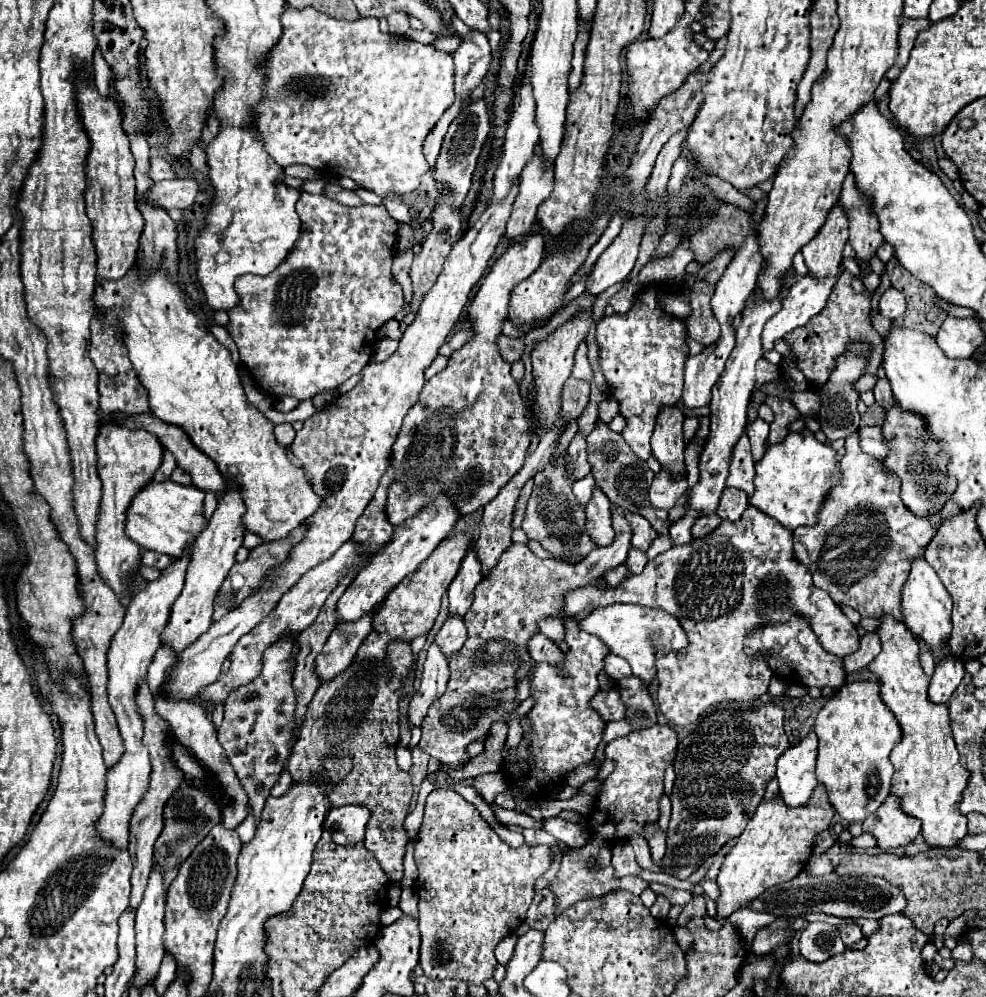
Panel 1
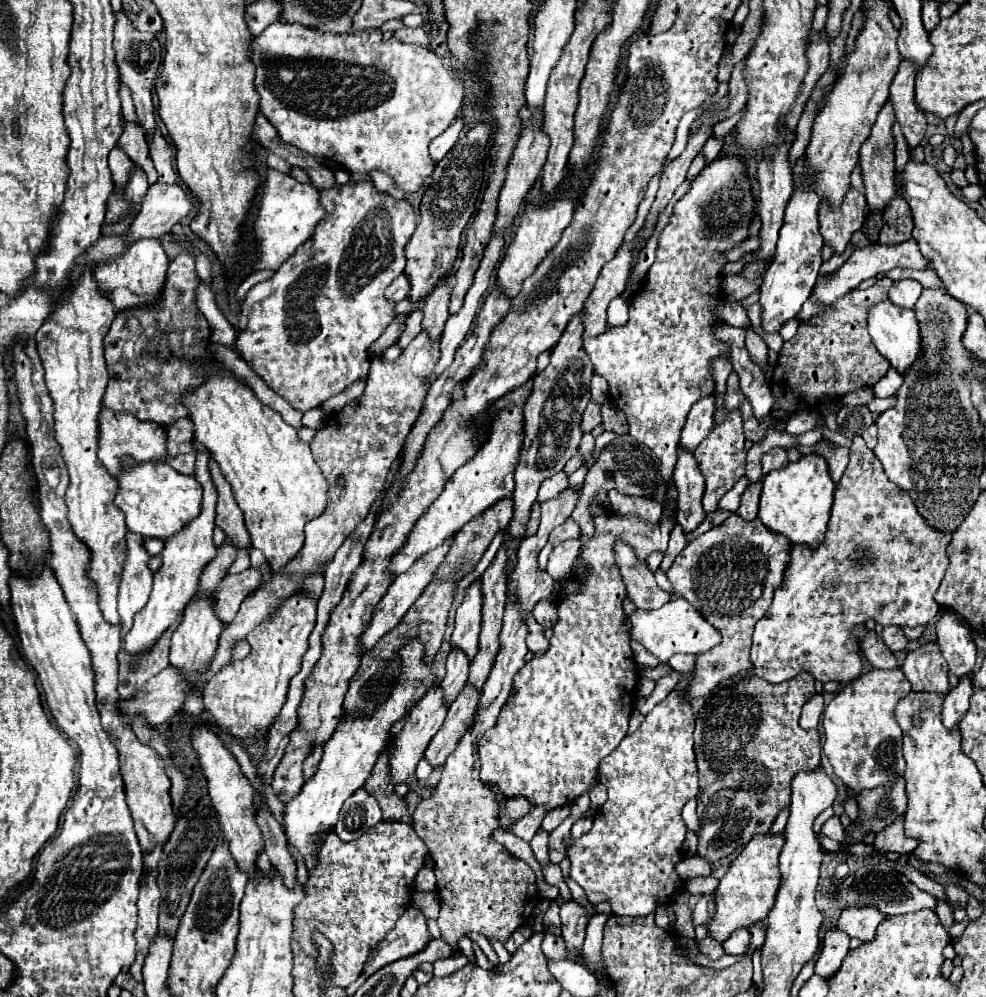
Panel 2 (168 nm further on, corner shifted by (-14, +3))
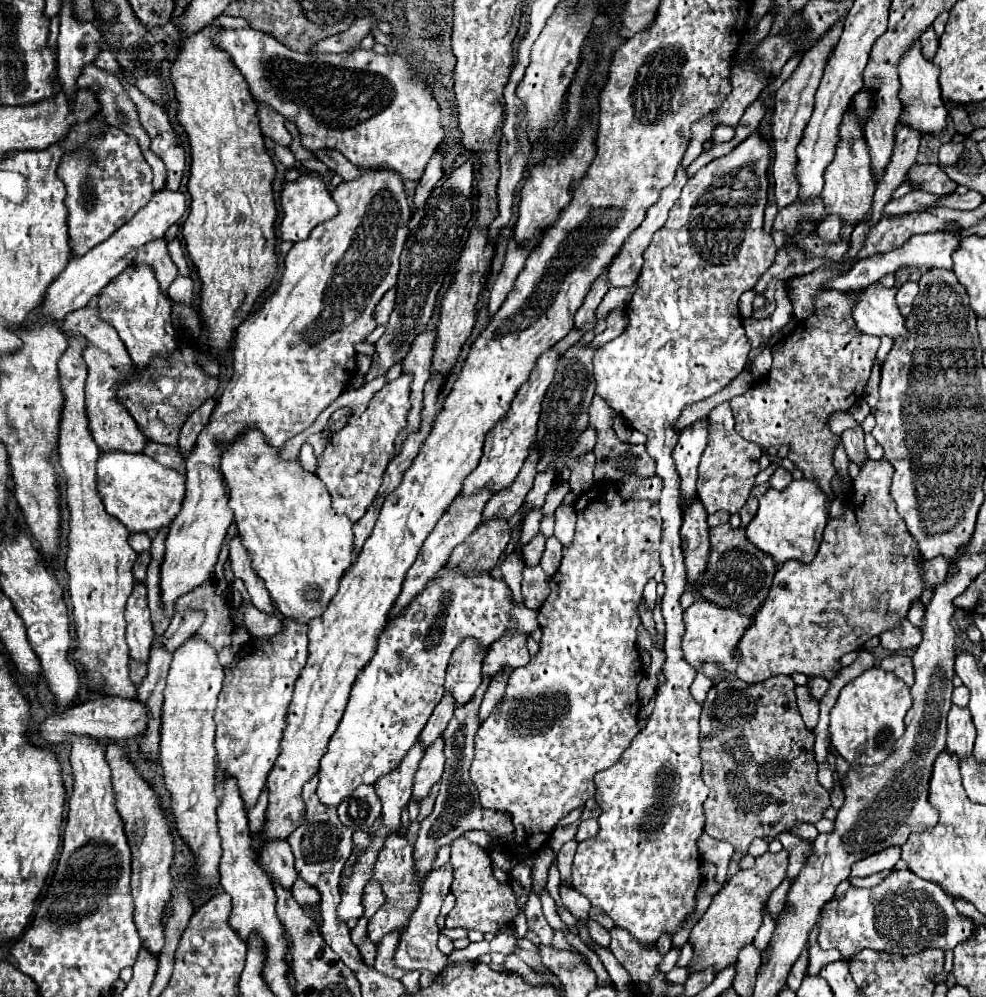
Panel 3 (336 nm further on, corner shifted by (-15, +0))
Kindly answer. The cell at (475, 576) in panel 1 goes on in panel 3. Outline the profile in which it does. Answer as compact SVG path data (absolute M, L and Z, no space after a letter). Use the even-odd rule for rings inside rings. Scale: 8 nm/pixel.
M463 641L457 653L451 655L445 679L445 693L455 701L455 707L467 705L481 685L481 661L485 653L475 653L475 641Z

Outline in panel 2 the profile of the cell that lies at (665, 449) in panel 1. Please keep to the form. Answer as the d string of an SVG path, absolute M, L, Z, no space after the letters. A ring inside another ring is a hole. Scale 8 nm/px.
M678 446L678 462L674 466L674 482L678 488L678 512L676 522L684 532L694 530L706 516L702 508L704 478L700 474L698 462L690 450Z

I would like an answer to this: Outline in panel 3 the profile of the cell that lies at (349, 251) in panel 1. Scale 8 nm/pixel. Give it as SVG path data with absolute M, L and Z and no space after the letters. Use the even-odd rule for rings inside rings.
M369 169L365 173L361 173L357 179L351 179L351 181L343 181L341 185L337 185L333 191L331 191L335 203L339 205L339 215L317 225L307 239L303 241L297 241L291 251L287 253L285 257L285 269L283 269L283 277L281 277L281 283L279 283L279 289L261 305L261 309L255 309L239 327L237 327L237 335L233 339L233 377L231 381L227 383L219 403L215 405L213 413L211 413L211 419L207 423L207 427L199 433L199 439L195 443L195 447L191 449L191 453L185 457L185 499L181 503L181 511L177 513L175 521L171 523L171 531L169 531L169 537L165 541L165 561L161 565L161 597L163 597L163 609L167 609L167 615L171 617L175 613L173 609L173 603L175 599L179 599L183 593L189 593L191 589L195 589L197 585L201 585L207 577L213 575L213 569L215 569L215 563L217 563L217 557L219 557L219 551L221 551L221 543L227 535L227 529L229 525L233 523L233 513L229 509L229 489L227 489L227 483L225 483L225 477L223 477L223 471L221 471L221 455L223 455L223 449L219 443L231 443L235 441L241 433L249 431L249 429L259 429L263 435L265 435L265 441L271 445L271 447L281 447L287 439L295 437L297 433L305 431L309 425L313 425L313 421L343 393L343 389L347 387L347 383L351 383L351 379L355 377L355 343L361 343L365 341L365 337L375 329L375 321L373 321L373 311L375 311L375 305L379 303L379 299L385 295L385 291L389 291L391 287L395 287L397 283L397 273L399 273L399 255L403 251L403 245L405 245L405 239L407 239L407 233L409 233L409 219L411 219L411 209L409 209L409 203L407 203L407 193L405 193L405 185L403 185L403 179L393 173L391 169Z

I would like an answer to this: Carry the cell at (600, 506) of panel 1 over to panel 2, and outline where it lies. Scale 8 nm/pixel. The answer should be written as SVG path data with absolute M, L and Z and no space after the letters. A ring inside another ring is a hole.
M618 540L618 544L614 546L614 556L620 574L624 578L628 598L636 604L636 608L652 610L652 608L660 608L670 600L670 594L658 588L652 570L644 560L636 556L634 548Z

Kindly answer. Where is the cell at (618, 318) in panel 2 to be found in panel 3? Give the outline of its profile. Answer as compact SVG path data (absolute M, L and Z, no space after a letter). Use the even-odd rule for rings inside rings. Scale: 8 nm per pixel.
M615 309L609 313L607 317L607 329L601 333L601 335L595 335L593 341L591 341L591 347L593 349L599 349L599 345L615 339L617 335L623 333L623 329L627 327L627 313L623 309Z

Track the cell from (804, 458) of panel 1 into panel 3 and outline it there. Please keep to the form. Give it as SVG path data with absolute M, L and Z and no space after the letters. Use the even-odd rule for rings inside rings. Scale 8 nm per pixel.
M793 481L785 491L769 489L759 497L759 509L753 521L745 527L745 537L763 553L771 555L777 565L789 559L799 563L811 563L823 539L823 529L829 519L829 501L815 481Z

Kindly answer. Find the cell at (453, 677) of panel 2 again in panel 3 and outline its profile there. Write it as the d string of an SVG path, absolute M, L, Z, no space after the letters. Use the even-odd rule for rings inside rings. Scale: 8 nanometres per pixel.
M445 695L443 701L435 707L435 713L431 715L431 719L427 721L425 729L419 735L419 743L421 743L423 749L431 747L435 743L435 739L439 739L443 735L449 719L451 719L451 713L453 713L453 709L451 709L451 697Z

